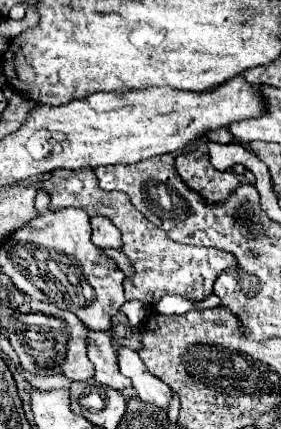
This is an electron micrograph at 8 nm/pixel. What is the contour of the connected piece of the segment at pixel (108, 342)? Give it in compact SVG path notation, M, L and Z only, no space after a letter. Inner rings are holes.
M92 332L92 342L90 342L88 356L94 362L94 368L96 368L94 378L98 382L102 382L110 388L116 388L116 390L132 388L128 378L124 378L118 370L118 354L116 354L116 348L114 348L114 342L112 342L110 334Z

